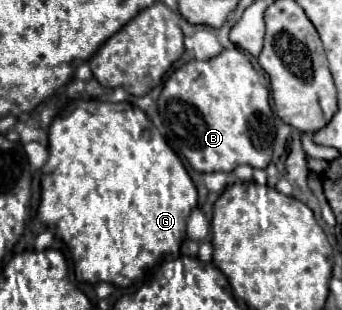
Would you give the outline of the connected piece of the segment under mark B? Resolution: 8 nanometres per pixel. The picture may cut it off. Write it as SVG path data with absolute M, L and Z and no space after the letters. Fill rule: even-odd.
M238 47L224 49L214 59L188 61L168 77L158 97L160 119L168 143L188 161L192 169L200 173L210 171L230 173L238 165L250 165L254 169L268 167L272 159L272 143L276 129L274 129L274 115L268 103L268 89L262 87L258 79L260 77L252 67L250 59Z

